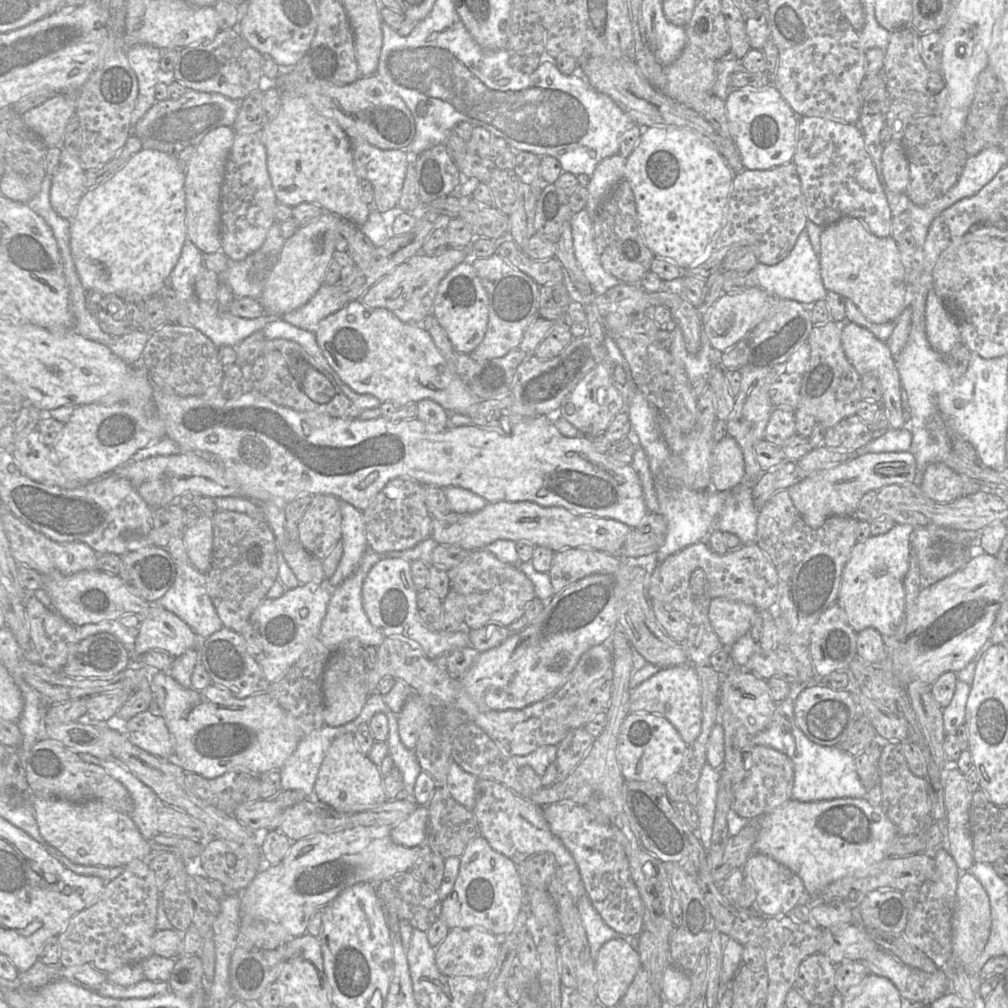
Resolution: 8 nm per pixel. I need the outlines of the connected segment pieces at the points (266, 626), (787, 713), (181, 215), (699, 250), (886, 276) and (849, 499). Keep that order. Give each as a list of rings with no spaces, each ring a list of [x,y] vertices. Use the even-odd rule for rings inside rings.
[[[300,584],[294,589],[286,589],[277,599],[265,598],[253,611],[242,632],[240,633],[253,658],[260,665],[269,683],[282,678],[299,660],[313,638],[319,637],[321,624],[325,618],[332,589],[327,585],[306,586]]]
[[[790,685],[790,693],[783,701],[776,703],[775,713],[769,726],[750,737],[751,744],[771,747],[786,754],[793,763],[794,784],[792,798],[802,802],[832,800],[837,798],[864,798],[867,789],[861,784],[856,772],[854,757],[838,746],[823,746],[809,740],[795,723],[794,701],[797,694],[807,685]]]
[[[142,148],[110,179],[85,191],[70,224],[71,255],[85,290],[117,294],[122,299],[124,294],[138,294],[145,301],[156,296],[168,283],[187,236],[184,183],[185,173],[178,157]]]
[[[653,126],[642,129],[641,137],[636,147],[626,159],[624,179],[629,182],[634,193],[639,228],[646,246],[652,251],[654,257],[668,259],[675,263],[680,269],[687,270],[705,256],[707,245],[714,240],[715,235],[722,227],[734,176],[735,174],[729,168],[721,154],[692,129],[677,126]]]
[[[843,217],[822,227],[819,263],[825,289],[851,300],[872,323],[895,321],[908,306],[906,273],[897,242],[891,236],[873,235],[857,218]]]
[[[880,452],[860,455],[833,468],[817,471],[787,491],[805,524],[817,529],[831,516],[854,516],[860,499],[868,491],[913,482],[918,483],[918,474],[911,452]]]

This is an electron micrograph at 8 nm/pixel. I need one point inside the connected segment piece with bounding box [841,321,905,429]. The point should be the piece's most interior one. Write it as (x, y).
(868, 355)

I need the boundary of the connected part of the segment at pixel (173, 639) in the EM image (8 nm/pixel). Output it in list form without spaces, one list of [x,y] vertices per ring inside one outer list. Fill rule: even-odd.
[[[152,603],[141,616],[132,663],[141,664],[141,656],[153,649],[162,649],[178,657],[188,649],[198,647],[200,639],[177,615]]]

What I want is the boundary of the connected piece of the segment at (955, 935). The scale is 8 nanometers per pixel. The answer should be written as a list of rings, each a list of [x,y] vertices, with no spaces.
[[[964,872],[958,879],[956,899],[952,917],[952,955],[966,969],[983,951],[991,929],[991,907],[989,896],[981,882],[972,874]]]

